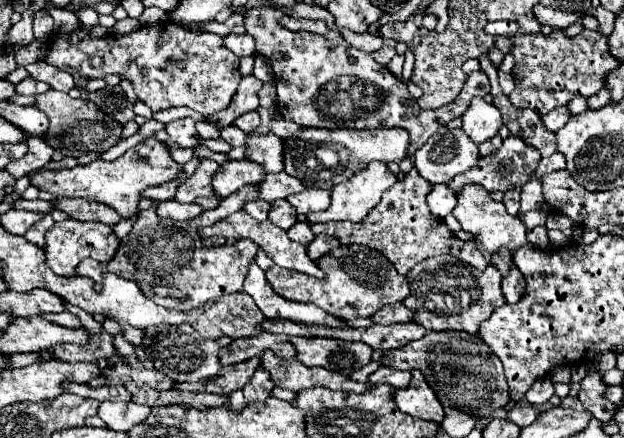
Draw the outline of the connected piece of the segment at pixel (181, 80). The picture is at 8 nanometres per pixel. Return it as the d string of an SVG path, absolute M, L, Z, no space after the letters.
M172 21L140 27L128 35L108 35L104 39L92 39L90 27L80 25L72 33L54 35L48 41L48 53L44 61L62 71L68 71L74 79L104 79L104 75L120 75L132 83L138 99L152 111L164 111L170 107L190 107L204 117L226 109L242 79L238 73L240 59L236 59L236 55L224 47L224 37L216 33L194 33Z

